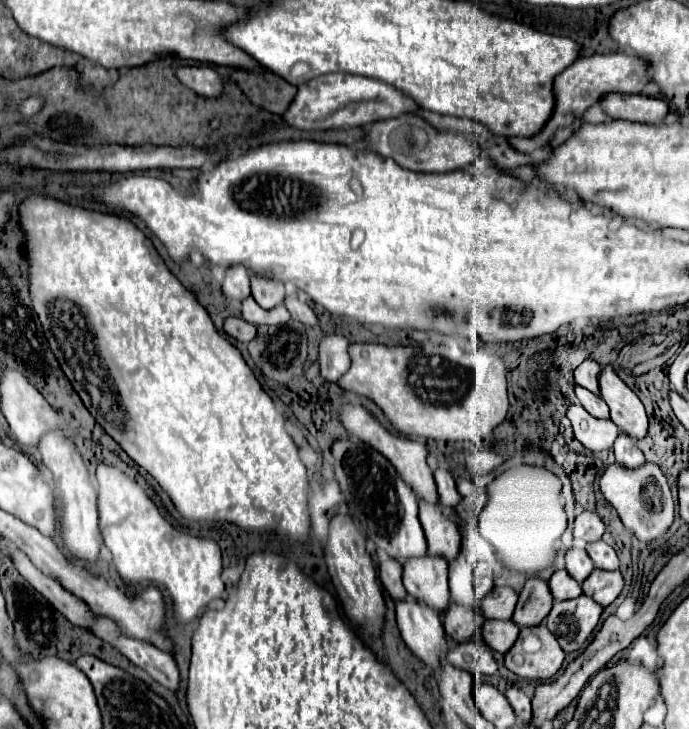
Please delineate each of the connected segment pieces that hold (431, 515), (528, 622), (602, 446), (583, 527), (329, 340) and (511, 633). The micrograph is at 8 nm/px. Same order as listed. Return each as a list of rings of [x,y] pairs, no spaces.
[[[420,502],[420,524],[426,534],[430,556],[444,556],[444,560],[454,560],[460,554],[460,532],[454,522],[450,522],[440,508]]]
[[[530,578],[520,592],[520,600],[518,600],[518,606],[516,606],[516,612],[514,612],[512,620],[520,628],[538,626],[550,614],[552,604],[554,604],[554,598],[550,594],[548,584],[544,580]]]
[[[580,404],[570,406],[566,416],[572,422],[576,440],[592,452],[610,450],[616,436],[620,434],[618,426],[612,420],[598,420],[594,416],[590,416],[590,414],[586,414],[586,410]]]
[[[582,512],[574,520],[574,538],[584,542],[598,542],[604,534],[604,522],[596,512]]]
[[[338,334],[324,336],[320,342],[318,362],[320,362],[320,376],[328,382],[338,382],[338,378],[350,368],[348,340]]]
[[[486,620],[484,628],[482,628],[482,636],[484,636],[486,644],[494,652],[500,652],[502,656],[514,646],[518,632],[520,632],[520,628],[512,620]]]

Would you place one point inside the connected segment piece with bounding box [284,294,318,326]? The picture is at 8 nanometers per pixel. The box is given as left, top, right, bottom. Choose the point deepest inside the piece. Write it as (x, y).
(298, 311)

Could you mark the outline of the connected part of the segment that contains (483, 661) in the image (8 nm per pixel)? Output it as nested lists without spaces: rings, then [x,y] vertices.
[[[480,636],[450,648],[446,660],[450,660],[450,664],[454,664],[454,668],[466,670],[470,674],[492,676],[498,670],[494,652],[484,644],[484,640]]]

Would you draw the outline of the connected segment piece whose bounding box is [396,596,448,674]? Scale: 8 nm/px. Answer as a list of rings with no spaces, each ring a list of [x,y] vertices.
[[[408,596],[396,604],[396,620],[410,652],[438,674],[438,660],[448,652],[440,614]]]

